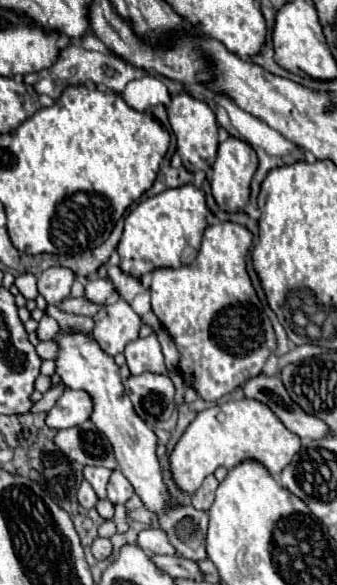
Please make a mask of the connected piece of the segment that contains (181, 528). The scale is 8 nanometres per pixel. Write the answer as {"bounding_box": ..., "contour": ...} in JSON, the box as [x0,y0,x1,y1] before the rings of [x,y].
{"bounding_box":[54,332,208,562],"contour":[[[58,332],[58,336],[54,340],[60,346],[60,354],[56,358],[56,366],[58,366],[56,372],[60,374],[62,382],[68,388],[86,390],[92,396],[94,412],[92,412],[90,420],[112,442],[112,448],[114,448],[116,460],[118,460],[118,468],[128,478],[128,482],[134,486],[134,492],[140,496],[142,504],[150,512],[156,514],[158,524],[166,532],[176,554],[186,560],[194,560],[194,562],[204,560],[206,558],[204,542],[206,542],[206,530],[208,530],[208,514],[202,510],[196,510],[194,506],[180,506],[168,496],[166,486],[164,486],[164,472],[162,472],[160,460],[156,456],[158,436],[134,412],[134,406],[130,404],[130,398],[126,396],[126,390],[120,380],[118,366],[116,366],[114,358],[106,356],[106,352],[102,352],[102,348],[98,346],[98,342],[94,342],[92,336],[74,334],[74,332],[70,332],[70,334]]]}

